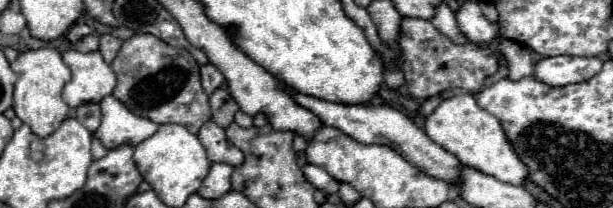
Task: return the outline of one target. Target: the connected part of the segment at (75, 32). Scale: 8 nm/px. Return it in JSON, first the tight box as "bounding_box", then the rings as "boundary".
{"bounding_box":[68,24,94,44],"boundary":[[[74,24],[72,28],[70,28],[70,32],[68,32],[68,40],[74,44],[76,40],[80,40],[82,36],[88,36],[88,34],[92,34],[94,32],[94,28],[90,28],[88,24]]]}

